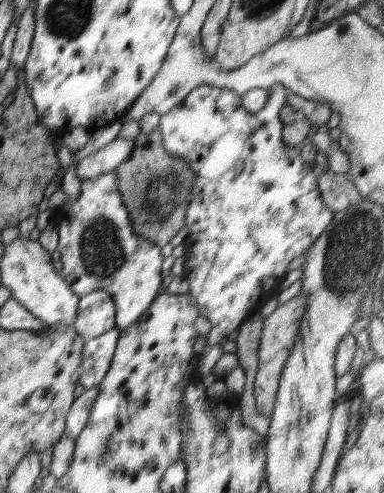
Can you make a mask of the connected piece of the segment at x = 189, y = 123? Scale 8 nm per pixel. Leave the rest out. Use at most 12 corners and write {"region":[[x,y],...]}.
{"region":[[195,87],[161,114],[195,175],[189,293],[220,344],[332,221],[284,143],[250,113]]}

